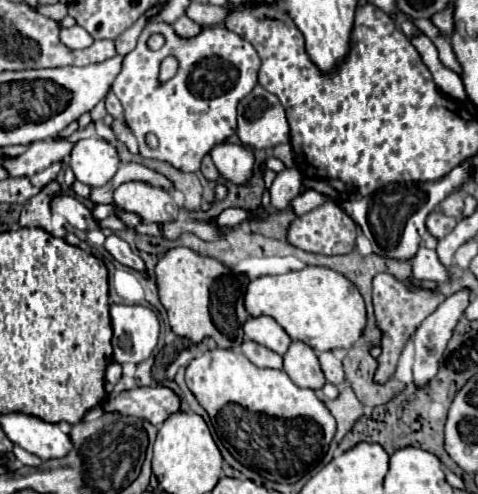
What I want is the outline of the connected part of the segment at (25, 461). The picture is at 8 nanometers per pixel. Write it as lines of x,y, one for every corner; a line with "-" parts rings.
15,446
15,448
13,448
13,454
17,456
17,462
20,465
39,466
39,464
41,464
39,457
27,452
26,450
23,450
23,448
19,448
19,446

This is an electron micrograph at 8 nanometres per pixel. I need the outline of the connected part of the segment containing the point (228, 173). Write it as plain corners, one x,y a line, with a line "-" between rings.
219,144
211,150
219,174
237,186
245,186
255,172
255,156
241,144

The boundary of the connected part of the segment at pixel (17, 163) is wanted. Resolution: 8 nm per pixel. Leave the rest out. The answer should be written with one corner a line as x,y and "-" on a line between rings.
41,140
31,144
25,154
1,160
1,164
9,170
11,176
33,176
37,172
43,172
53,162
65,160
71,150
73,144
69,140

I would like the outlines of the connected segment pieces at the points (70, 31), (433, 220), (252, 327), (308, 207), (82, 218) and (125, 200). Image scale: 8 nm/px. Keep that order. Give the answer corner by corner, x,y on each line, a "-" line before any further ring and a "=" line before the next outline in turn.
73,26
73,28
61,28
61,42
69,48
69,50
81,50
93,44
91,34
81,28
81,26
=
435,210
435,212
431,212
431,214
427,216
427,230
429,230
437,240
443,238
443,236
447,236
447,234
455,228
455,224
457,224
455,218
445,216
445,214
439,212
439,210
=
261,316
261,318
249,318
247,324
243,326
245,330
245,338
251,342
257,342
277,354
285,354
285,350
289,350
291,346
291,338
289,334
269,316
=
305,190
305,194
297,196
293,202
291,202
291,208
295,210
295,214
305,214
305,212
311,212
313,208
321,206
323,202
327,202
327,196
315,192
315,190
=
61,194
51,202
53,212
67,218
67,222
79,230
99,230
99,222
93,218
93,210
79,202
75,196
=
145,182
121,184
115,190
115,206
121,206
121,210
133,210
133,214
141,214
145,222
175,222
179,214
179,206
173,202
169,192

